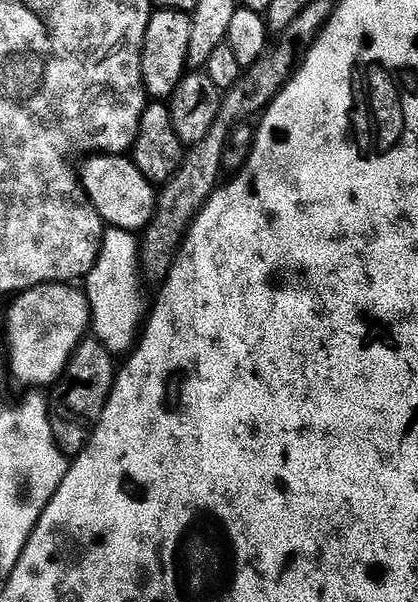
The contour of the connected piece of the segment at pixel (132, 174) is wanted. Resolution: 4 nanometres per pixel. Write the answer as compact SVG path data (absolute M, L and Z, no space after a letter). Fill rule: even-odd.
M102 153L92 154L87 161L83 171L81 167L83 190L87 192L88 199L103 218L104 224L116 231L132 233L150 227L157 214L157 187L143 175L137 163L127 157Z

